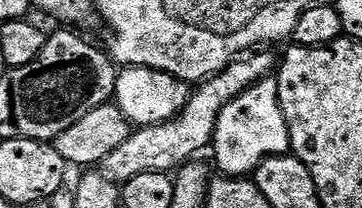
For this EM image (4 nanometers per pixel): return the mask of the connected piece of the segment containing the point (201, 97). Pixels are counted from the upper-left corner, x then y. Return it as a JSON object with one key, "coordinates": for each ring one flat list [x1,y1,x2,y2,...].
{"coordinates":[[260,48,249,52,231,62,222,72,213,78,199,83,189,93,188,103,184,110,177,114,171,122,163,122,157,126,141,126,133,129,132,135,122,143,110,156,106,156,102,163,102,173,111,182,123,184,134,180,134,176,142,176,142,172,158,172,168,174,175,172,185,162,193,161,199,150,207,151,212,144,212,137,218,124,218,116,230,100,234,100,242,92,246,92,255,82,269,77,277,69,278,54,275,49]]}

